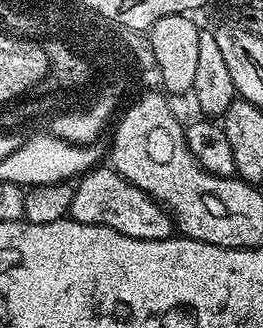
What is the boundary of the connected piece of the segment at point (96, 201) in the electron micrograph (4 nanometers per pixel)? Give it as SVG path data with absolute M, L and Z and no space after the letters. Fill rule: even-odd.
M91 168L77 178L69 220L89 225L103 225L129 237L149 241L163 241L175 236L176 222L165 205L155 201L131 181L124 180L113 168L102 168Z

